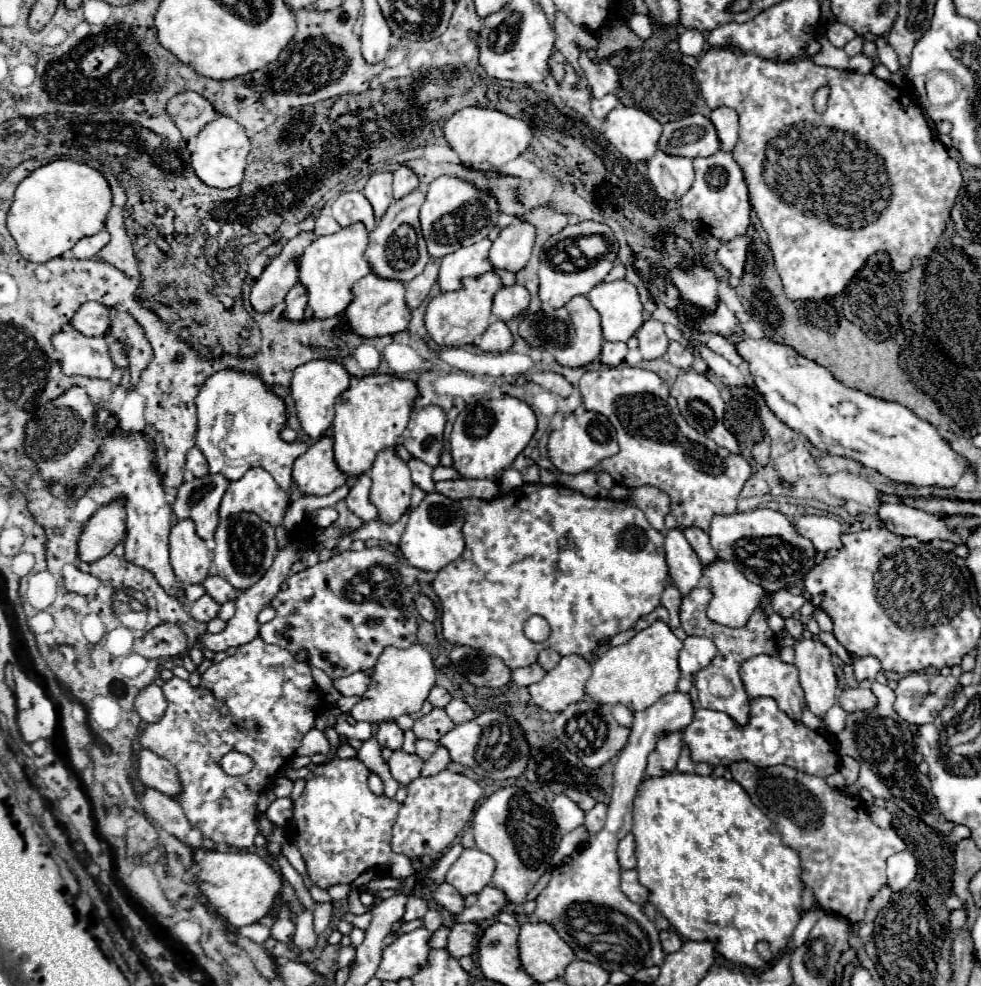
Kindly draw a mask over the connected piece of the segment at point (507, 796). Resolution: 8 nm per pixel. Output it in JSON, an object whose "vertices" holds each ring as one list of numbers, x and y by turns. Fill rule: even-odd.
{"vertices":[[501,787,475,809,471,829,477,847,483,853,491,855,497,863,497,869,493,873,493,885,497,889,503,889,511,903,523,903,525,895,547,871,547,861,557,849,557,825,549,801,535,801,533,795,523,791,521,787]]}

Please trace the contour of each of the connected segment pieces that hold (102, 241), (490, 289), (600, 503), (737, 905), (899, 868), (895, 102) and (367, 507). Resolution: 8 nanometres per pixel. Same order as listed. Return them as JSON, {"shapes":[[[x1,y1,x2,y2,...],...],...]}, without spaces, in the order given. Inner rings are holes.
{"shapes":[[[103,229,101,233,97,233,97,235,93,235,93,237,81,239,81,241,75,245,75,249,71,249,71,251,73,251,73,255,75,255,77,259,93,259,93,257,107,245,109,239,111,239,111,235]],[[489,271,489,273,481,275,479,279,465,279,463,285,465,287,459,289,459,291,441,293,441,295,433,297,427,305,425,327,427,327,429,335,433,337,433,341,437,345,461,347,461,345,467,345,467,343,475,343,475,337,483,335,487,325,489,325,491,305,493,305,495,293,499,289,503,289,501,277,495,271]],[[535,483,535,485,523,485,519,489,515,489,509,495,491,499,491,501,481,501,481,499,463,499,461,501,463,509,465,509,465,525,463,525,463,535,467,541,467,547,463,551,463,555,459,559,455,559,453,563,449,563,447,567,443,567,437,573,437,579,431,583,437,597,441,599,441,607,443,607,443,637,449,643,455,645,467,645,473,649,481,649,487,655,497,655,501,657,511,669,517,667,527,667,531,663,537,661,539,651,543,651,545,647,555,649,561,655,569,655,569,653,577,653,583,655,585,659,591,659,591,651,595,647,599,647,603,643,603,639,617,635,619,631,631,629,639,617,651,613,659,603,661,603,661,593,665,591,669,573,667,573,667,561,665,561,665,553,663,553,663,533,659,533,657,529,651,527,651,523,647,521,647,517,643,515,641,509,629,505,627,501,617,501,617,499,593,499,593,497,583,497,581,493,567,489,563,485,543,485,543,483],[531,615,539,615,543,617,549,627,551,627,551,635,549,639,541,641,541,643,533,643,523,635,523,623,531,617]],[[669,771,661,777,643,779,637,787,633,805,631,833,635,835,639,881,649,889,649,903,669,919,679,935,695,941,713,939,723,957,751,969,765,967,757,943,767,943,769,951,785,951,801,919,803,885,799,879,799,855,781,843,775,825,753,805,739,783]],[[897,853,887,859,887,885,893,891,903,891,917,875,917,859,909,853]],[[711,49,705,55,701,55,699,65,695,69,695,79,701,87,705,103,711,109,727,105,739,113,739,125,741,125,739,141,737,141,735,149,731,151,731,155,745,175,745,181,747,181,749,193,751,193,751,205,753,205,763,229,769,235,769,247,773,251,775,265,781,275,785,295,789,299,811,301,811,299,825,299,825,297,839,295,847,287,847,283,855,277,855,273,859,273,863,269,865,261,877,251,887,251,893,259,893,269,899,273,909,271,913,267,915,257,931,255,931,251,935,249,939,237,943,235,943,231,947,227,947,221,951,219,951,209,961,191,963,177,959,171,959,163,949,157,945,145,937,139,927,117,923,117,923,109,919,109,919,103,913,97,909,97,907,93,897,89,893,83,877,79,873,73,861,75,855,71,839,71,839,69,831,69,831,67,821,67,821,65,813,63,811,59,799,59,793,63,773,63,773,61,761,59,753,53,743,53,737,49],[821,85,831,87,831,97,827,101,825,113,817,113,813,107,813,93]],[[361,475,359,481,355,483,355,487,345,497,349,511,355,513,357,517,361,517,365,523,377,519,377,515,379,515,379,511,375,509,375,505,369,499,369,493,371,493,371,479,369,479,369,475]]]}

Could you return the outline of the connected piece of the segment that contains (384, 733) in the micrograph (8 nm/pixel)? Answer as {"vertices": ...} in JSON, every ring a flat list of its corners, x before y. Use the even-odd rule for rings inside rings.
{"vertices":[[385,721,377,731,377,739,379,739,381,747,399,749,403,745,403,731,397,725,397,721]]}

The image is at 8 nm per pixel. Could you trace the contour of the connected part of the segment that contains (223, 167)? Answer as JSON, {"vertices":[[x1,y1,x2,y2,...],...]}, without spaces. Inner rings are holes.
{"vertices":[[219,115,199,131,195,141,195,151,191,155,191,167,195,169,197,177,211,187,219,187,219,189,235,187,243,179,243,169,249,151,251,151,251,141,241,129,241,125,227,115]]}

